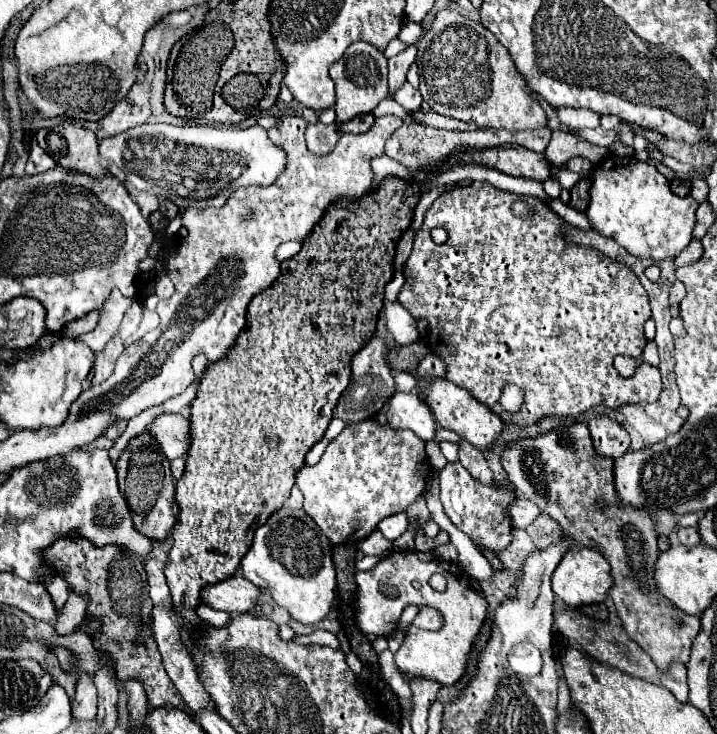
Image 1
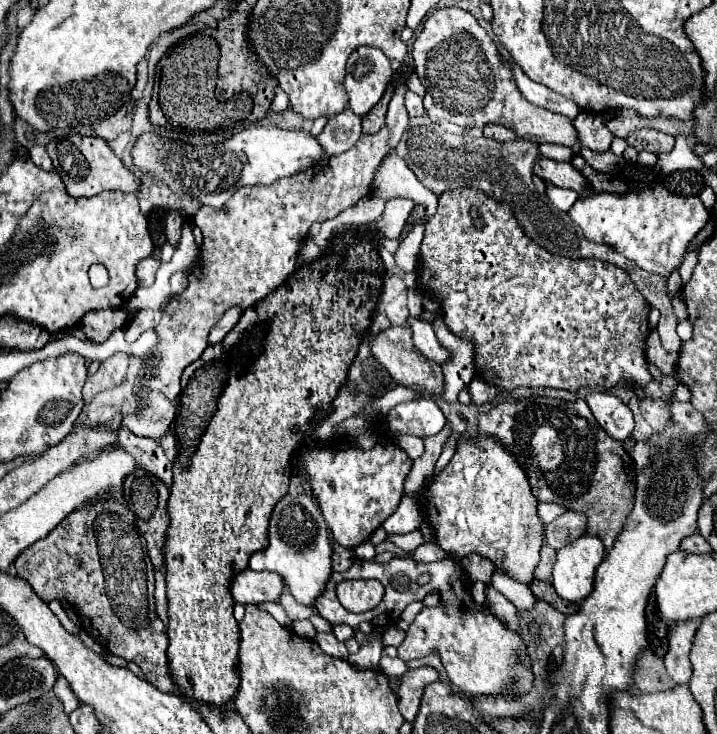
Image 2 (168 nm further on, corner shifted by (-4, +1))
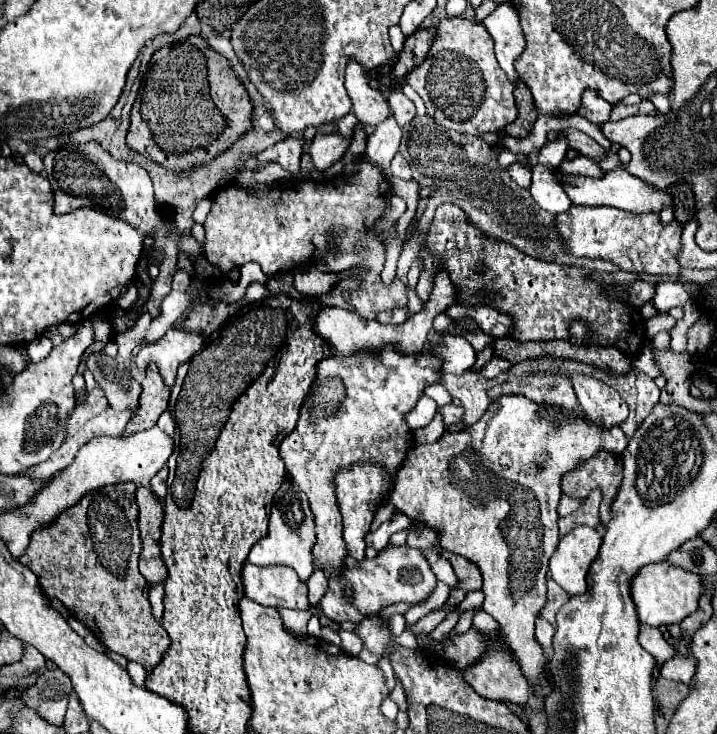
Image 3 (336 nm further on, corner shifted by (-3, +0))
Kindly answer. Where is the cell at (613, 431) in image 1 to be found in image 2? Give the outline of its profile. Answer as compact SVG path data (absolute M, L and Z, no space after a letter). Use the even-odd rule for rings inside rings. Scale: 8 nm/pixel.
M590 392L586 396L586 402L594 418L610 438L624 442L632 434L634 430L632 410L620 398L606 392Z

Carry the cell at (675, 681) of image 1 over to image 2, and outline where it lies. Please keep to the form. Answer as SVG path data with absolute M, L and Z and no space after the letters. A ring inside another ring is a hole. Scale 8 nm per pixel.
M688 620L688 622L678 622L668 632L668 652L664 656L664 664L668 674L676 680L676 684L686 684L692 676L692 664L688 654L696 630L698 630L698 622Z

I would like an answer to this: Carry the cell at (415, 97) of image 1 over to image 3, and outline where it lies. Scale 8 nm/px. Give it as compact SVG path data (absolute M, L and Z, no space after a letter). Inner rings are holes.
M393 91L389 95L389 107L397 119L399 125L407 125L415 117L415 105L411 99L407 99L401 91Z

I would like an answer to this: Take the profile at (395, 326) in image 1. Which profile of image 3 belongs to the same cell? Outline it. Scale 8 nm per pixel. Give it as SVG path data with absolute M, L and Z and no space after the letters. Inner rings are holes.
M439 335L429 339L431 353L441 361L443 373L461 375L475 363L475 349L459 335Z

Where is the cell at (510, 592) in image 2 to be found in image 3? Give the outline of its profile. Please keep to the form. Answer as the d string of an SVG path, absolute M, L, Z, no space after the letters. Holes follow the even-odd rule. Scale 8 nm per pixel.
M537 615L537 621L535 621L535 639L537 639L543 647L549 647L553 635L555 635L553 625L547 623L541 615Z

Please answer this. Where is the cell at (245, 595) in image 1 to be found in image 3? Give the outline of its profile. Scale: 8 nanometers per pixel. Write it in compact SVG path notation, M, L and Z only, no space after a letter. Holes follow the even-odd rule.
M249 561L241 573L243 589L249 599L269 607L307 609L307 585L299 581L291 567L257 567Z

